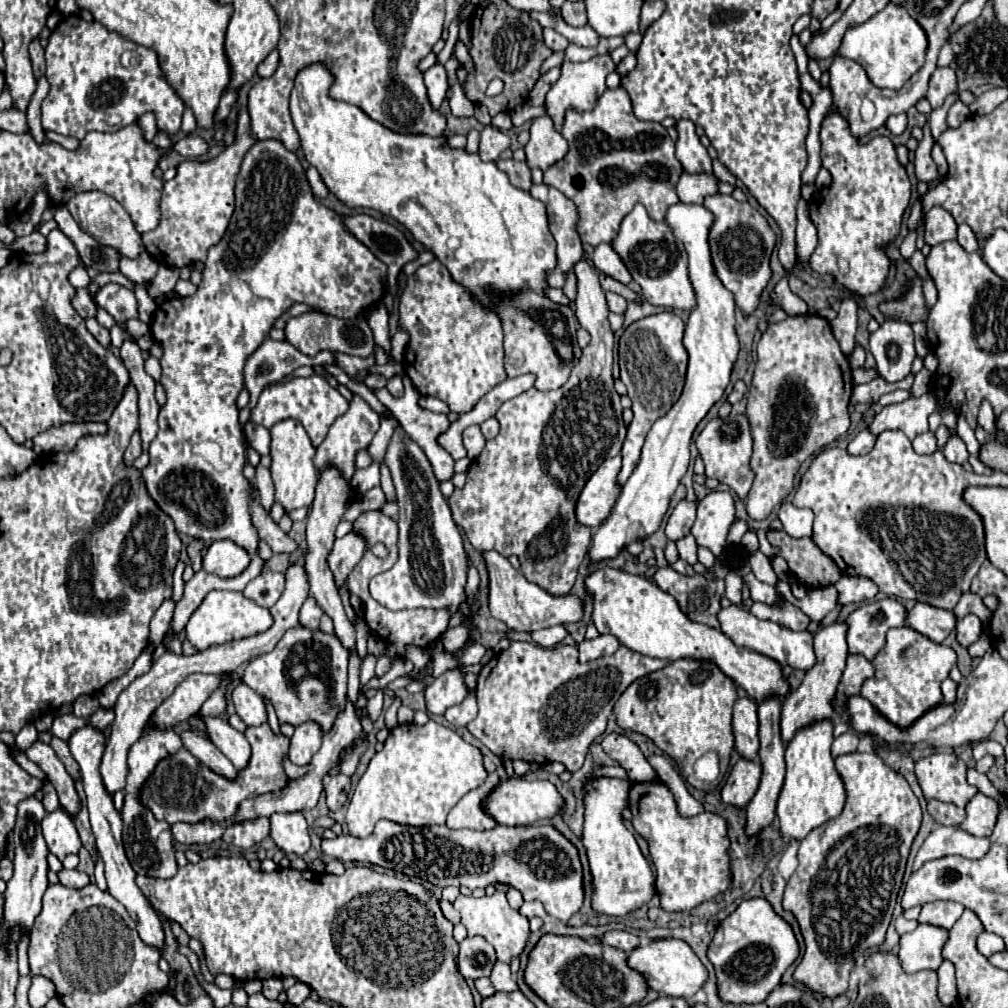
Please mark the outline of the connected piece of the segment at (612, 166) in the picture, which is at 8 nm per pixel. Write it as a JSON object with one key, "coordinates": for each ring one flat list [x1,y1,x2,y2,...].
{"coordinates":[[624,88,606,90,600,96,594,110,578,112,574,108,568,108,562,124,562,134,570,144,570,152,544,172,544,182,548,186,558,188,562,194,566,194,570,200,576,202,580,212,578,230,582,242,592,246,598,246,600,242,612,242,614,236,618,234,622,218,634,208,636,202,644,204,648,216,654,222,662,222,668,206,678,202,676,182,684,172,684,168,674,156,674,142,668,136,666,128,658,122,642,122,634,116,634,130,632,130,632,100]]}

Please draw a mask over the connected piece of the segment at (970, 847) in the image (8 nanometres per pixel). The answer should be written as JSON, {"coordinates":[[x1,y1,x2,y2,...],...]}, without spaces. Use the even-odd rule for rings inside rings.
{"coordinates":[[936,826,920,846,914,868,918,870,924,862,950,854,958,854,964,858,982,858,988,850,990,850,988,838,972,836,958,826]]}

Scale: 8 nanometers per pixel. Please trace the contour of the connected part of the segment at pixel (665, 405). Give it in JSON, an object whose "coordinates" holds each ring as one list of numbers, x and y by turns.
{"coordinates":[[660,312,630,324,620,338,620,360,618,360,620,378,628,388,628,396,632,400,632,412,634,412,634,420,628,428,622,446,622,470,618,474,620,486,628,480,630,472,636,468,640,460,642,444,654,420,664,416,682,394,686,364,688,364,682,336,684,336,684,322,680,320,680,316,676,316,674,312]]}

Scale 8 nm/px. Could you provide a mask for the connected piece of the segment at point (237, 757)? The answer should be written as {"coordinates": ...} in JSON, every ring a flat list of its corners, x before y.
{"coordinates":[[206,718,206,728,208,728,208,738,236,766,236,770,246,768,246,764,250,762,250,744,246,736,234,730,222,718]]}

